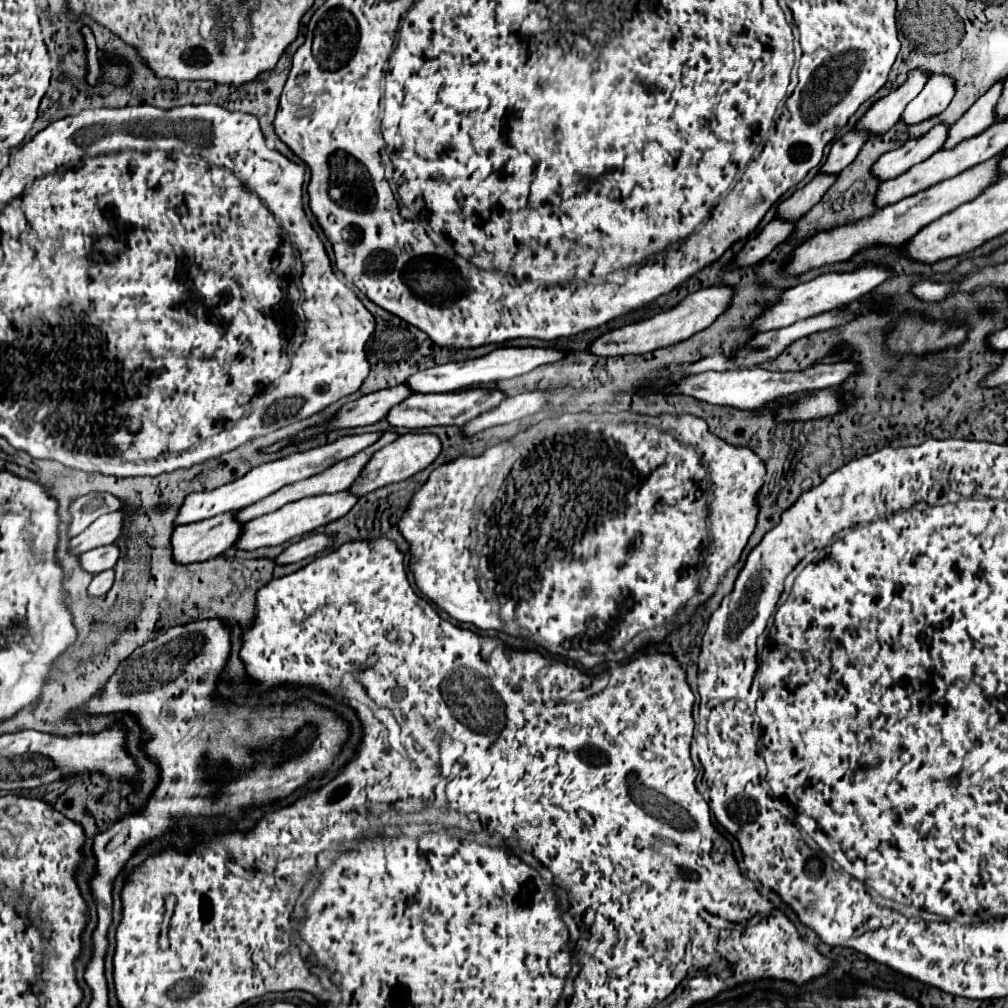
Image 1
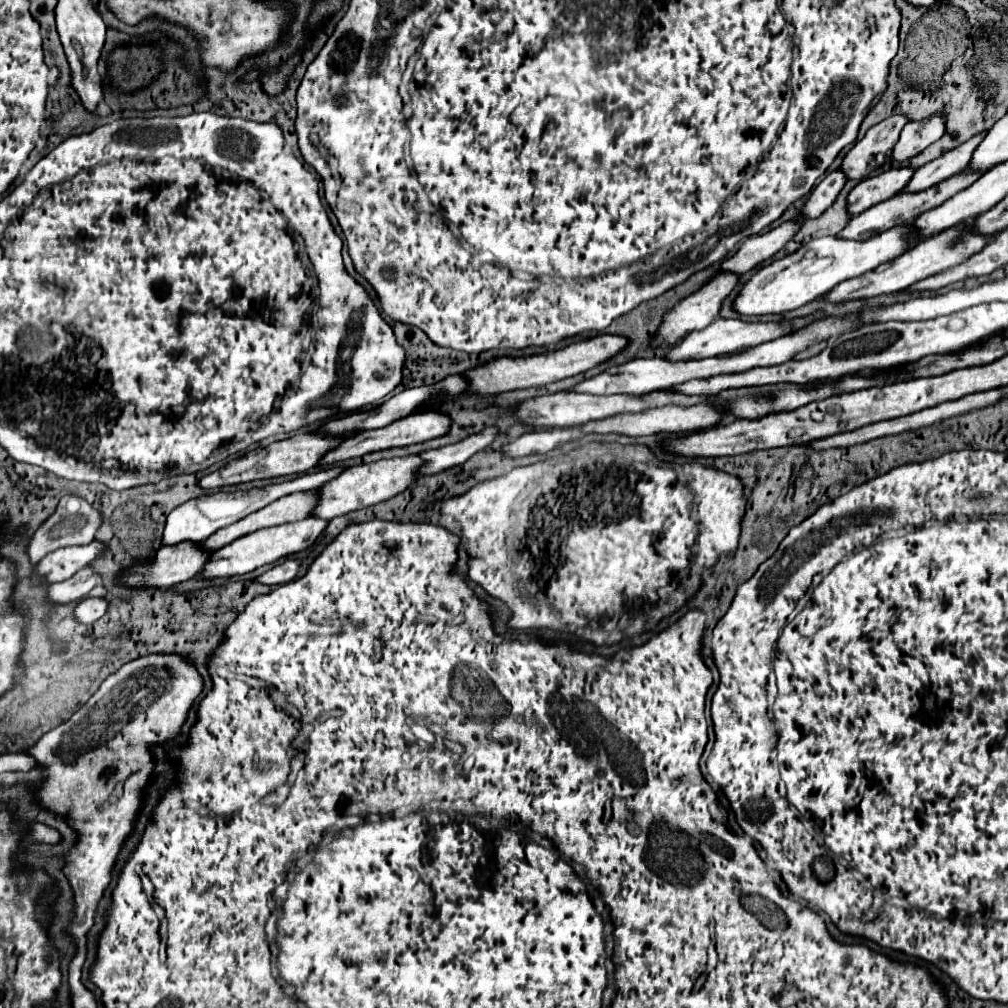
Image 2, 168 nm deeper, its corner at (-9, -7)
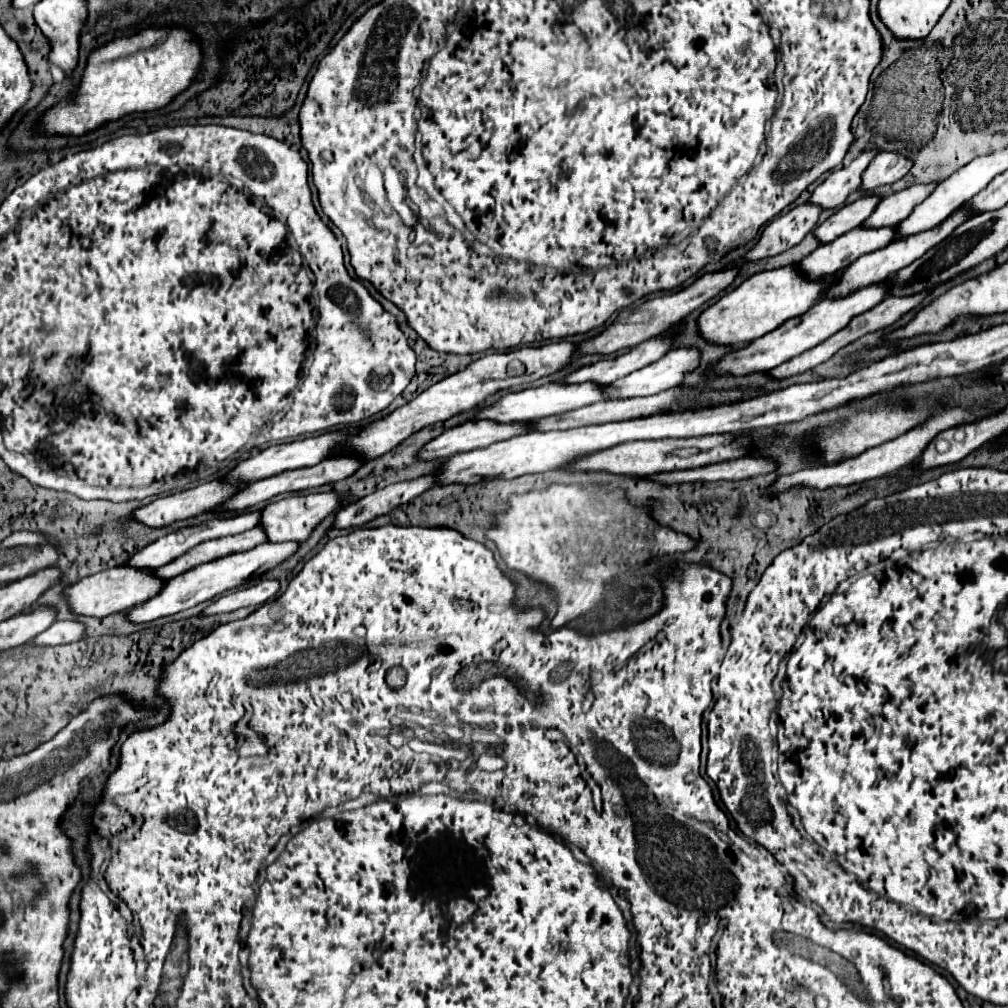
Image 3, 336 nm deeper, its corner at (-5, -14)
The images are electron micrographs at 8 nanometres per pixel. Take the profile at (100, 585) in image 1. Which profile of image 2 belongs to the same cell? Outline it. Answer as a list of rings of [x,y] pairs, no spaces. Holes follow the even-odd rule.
[[[88,597],[88,599],[82,599],[76,607],[74,607],[74,619],[78,623],[84,623],[84,625],[90,625],[94,621],[98,621],[100,617],[104,617],[108,609],[108,603],[106,599],[98,599],[98,597]]]

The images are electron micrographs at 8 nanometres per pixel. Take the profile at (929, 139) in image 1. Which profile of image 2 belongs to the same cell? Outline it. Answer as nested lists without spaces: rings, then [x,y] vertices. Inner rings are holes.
[[[894,167],[890,171],[862,179],[850,191],[846,211],[850,213],[850,217],[854,217],[854,215],[860,215],[862,211],[894,197],[898,193],[898,189],[902,189],[912,175],[914,175],[914,169],[910,169],[910,167]]]

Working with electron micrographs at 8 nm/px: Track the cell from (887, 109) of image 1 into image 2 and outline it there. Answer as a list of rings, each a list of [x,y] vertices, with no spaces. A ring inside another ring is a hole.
[[[894,115],[894,117],[888,117],[888,119],[880,121],[878,125],[870,127],[866,131],[864,139],[860,139],[846,153],[846,157],[844,157],[842,165],[840,165],[846,179],[862,181],[874,169],[884,165],[890,159],[892,147],[896,145],[898,135],[900,135],[900,131],[902,131],[902,127],[906,123],[908,123],[908,119],[904,115]]]

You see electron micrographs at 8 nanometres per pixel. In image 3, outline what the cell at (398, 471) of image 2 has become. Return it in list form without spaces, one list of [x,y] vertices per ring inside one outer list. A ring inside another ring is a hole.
[[[314,492],[314,494],[296,494],[296,496],[288,496],[284,500],[278,500],[274,504],[268,504],[264,508],[264,514],[262,514],[262,524],[266,528],[266,534],[268,534],[268,540],[270,542],[288,542],[288,540],[294,540],[294,542],[304,542],[310,538],[310,534],[314,532],[314,528],[332,512],[338,512],[340,508],[344,508],[346,504],[350,502],[356,502],[350,494],[340,494],[340,492]]]

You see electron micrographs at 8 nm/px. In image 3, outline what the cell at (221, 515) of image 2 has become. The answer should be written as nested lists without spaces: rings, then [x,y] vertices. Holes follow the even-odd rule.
[[[244,510],[242,514],[238,516],[232,516],[232,518],[214,518],[210,522],[204,522],[204,524],[198,524],[198,526],[186,526],[186,528],[180,528],[180,530],[174,530],[162,538],[158,538],[156,542],[148,544],[146,548],[142,548],[134,558],[130,558],[130,566],[140,566],[140,568],[160,568],[172,560],[176,560],[178,556],[182,556],[184,552],[192,550],[194,546],[198,546],[200,542],[206,542],[206,540],[212,540],[212,538],[222,538],[222,536],[232,536],[232,534],[238,534],[238,532],[244,532],[244,530],[250,530],[254,528],[254,524],[260,522],[260,516],[262,516],[262,510]]]

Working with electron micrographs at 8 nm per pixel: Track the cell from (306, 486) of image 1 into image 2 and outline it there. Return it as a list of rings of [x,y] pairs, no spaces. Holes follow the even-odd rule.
[[[302,491],[302,493],[294,493],[294,495],[286,495],[274,503],[270,503],[268,507],[260,509],[258,513],[246,515],[242,521],[230,525],[230,527],[222,527],[218,529],[218,533],[214,533],[214,537],[208,537],[206,541],[198,543],[204,551],[216,551],[232,541],[236,541],[238,537],[244,537],[248,533],[254,533],[258,529],[266,529],[266,527],[276,527],[276,525],[284,525],[284,523],[294,523],[304,519],[312,507],[316,505],[318,493],[312,491]]]

